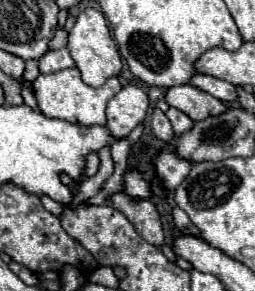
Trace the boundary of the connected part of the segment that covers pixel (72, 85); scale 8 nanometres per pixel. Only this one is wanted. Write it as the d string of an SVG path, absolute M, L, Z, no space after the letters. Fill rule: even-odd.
M76 67L72 69L62 69L58 73L50 75L40 75L34 81L34 95L38 99L38 107L46 117L56 117L64 119L68 123L76 123L82 127L92 127L92 125L106 125L106 103L122 89L118 77L110 77L104 87L90 87L80 79L80 71Z

